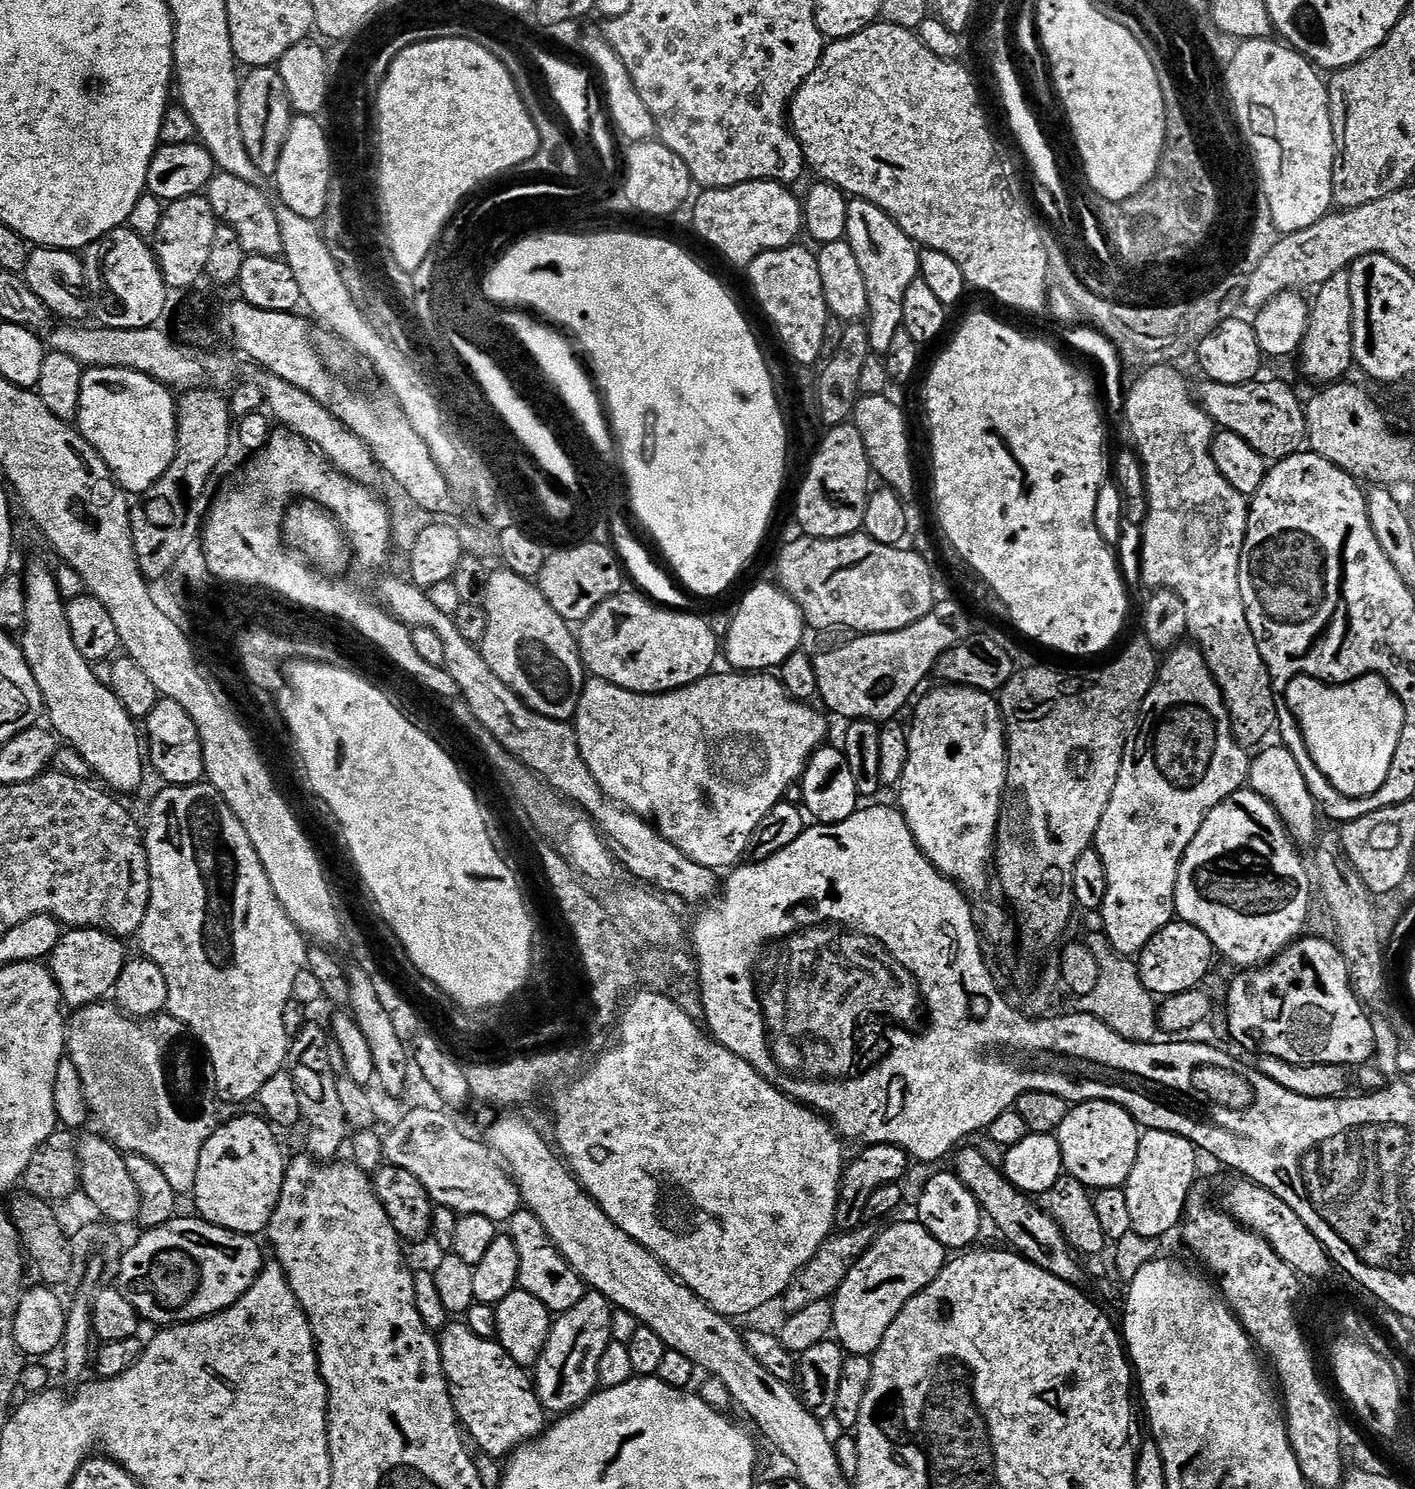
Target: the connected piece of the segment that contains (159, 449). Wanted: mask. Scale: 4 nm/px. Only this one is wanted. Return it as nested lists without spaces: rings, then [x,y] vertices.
[[[89,367],[83,373],[80,405],[74,419],[78,431],[106,461],[116,483],[129,494],[147,494],[174,462],[177,449],[178,400],[172,394],[173,389],[167,384],[132,368]]]

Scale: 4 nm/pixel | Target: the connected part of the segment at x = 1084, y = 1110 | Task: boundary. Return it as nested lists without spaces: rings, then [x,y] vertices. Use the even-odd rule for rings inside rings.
[[[1088,1100],[1084,1104],[1069,1107],[1068,1113],[1054,1133],[1060,1144],[1064,1158],[1064,1172],[1082,1182],[1090,1190],[1096,1188],[1123,1189],[1130,1178],[1130,1170],[1134,1170],[1134,1162],[1138,1158],[1138,1146],[1142,1135],[1141,1125],[1122,1106],[1111,1104],[1108,1100]]]

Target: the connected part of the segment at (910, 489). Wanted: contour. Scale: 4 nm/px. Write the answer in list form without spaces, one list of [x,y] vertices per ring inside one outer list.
[[[863,395],[856,401],[853,412],[852,423],[855,425],[859,434],[862,435],[863,445],[866,446],[869,467],[883,479],[881,480],[892,491],[899,494],[900,498],[906,502],[911,501],[916,490],[914,480],[914,462],[912,460],[912,444],[908,432],[908,422],[903,410],[894,402],[889,395],[882,396],[865,396]]]

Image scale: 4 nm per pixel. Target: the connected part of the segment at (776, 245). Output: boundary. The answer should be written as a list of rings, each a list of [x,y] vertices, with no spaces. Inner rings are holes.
[[[755,180],[729,188],[710,188],[701,191],[695,197],[696,209],[692,212],[692,224],[696,232],[716,252],[721,252],[732,264],[747,266],[754,262],[763,252],[778,250],[779,248],[790,248],[797,243],[796,240],[802,236],[804,228],[804,209],[801,201],[796,200],[791,187],[785,186],[778,180]]]

